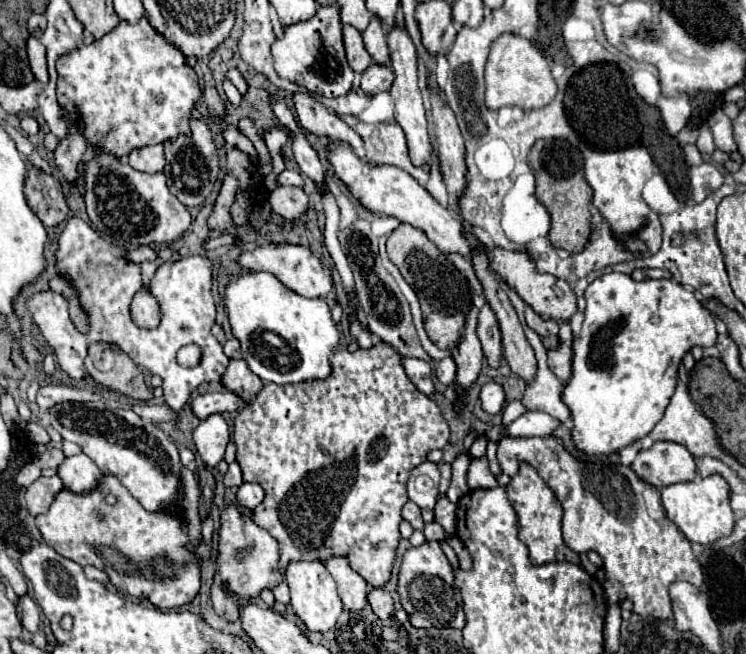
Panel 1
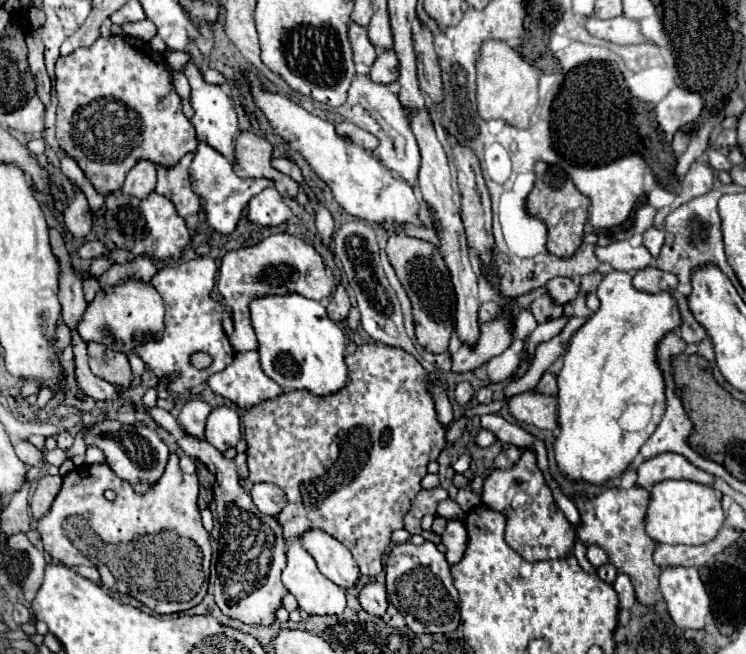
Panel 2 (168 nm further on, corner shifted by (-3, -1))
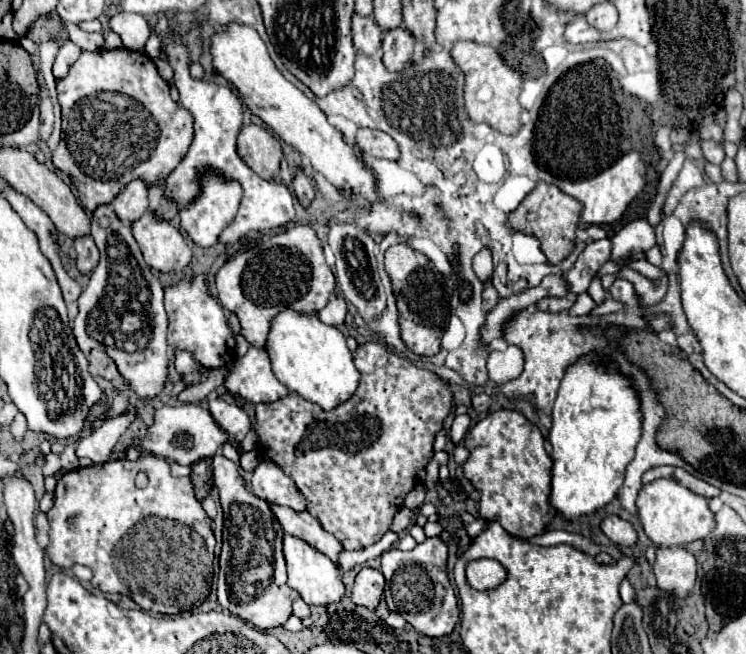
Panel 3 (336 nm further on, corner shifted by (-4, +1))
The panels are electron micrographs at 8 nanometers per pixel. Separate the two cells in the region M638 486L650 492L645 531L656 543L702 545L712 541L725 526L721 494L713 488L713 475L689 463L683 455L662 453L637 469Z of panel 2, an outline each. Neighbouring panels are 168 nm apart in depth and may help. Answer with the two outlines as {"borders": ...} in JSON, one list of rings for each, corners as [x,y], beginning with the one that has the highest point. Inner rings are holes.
{"borders":[[[[662,453],[653,459],[644,461],[637,469],[638,486],[651,489],[656,483],[667,480],[685,480],[713,486],[713,475],[698,469],[689,463],[683,455]]],[[[667,480],[653,485],[646,511],[645,531],[656,543],[702,545],[712,541],[725,526],[721,494],[713,486],[685,480]]]]}

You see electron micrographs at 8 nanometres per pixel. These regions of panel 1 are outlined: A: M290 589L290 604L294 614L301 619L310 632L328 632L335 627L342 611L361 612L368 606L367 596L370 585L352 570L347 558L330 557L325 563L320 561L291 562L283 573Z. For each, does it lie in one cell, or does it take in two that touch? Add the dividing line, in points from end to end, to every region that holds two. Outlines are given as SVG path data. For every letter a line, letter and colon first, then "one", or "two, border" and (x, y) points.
A: two, border (324, 563), (324, 567), (334, 580), (338, 597), (344, 610)

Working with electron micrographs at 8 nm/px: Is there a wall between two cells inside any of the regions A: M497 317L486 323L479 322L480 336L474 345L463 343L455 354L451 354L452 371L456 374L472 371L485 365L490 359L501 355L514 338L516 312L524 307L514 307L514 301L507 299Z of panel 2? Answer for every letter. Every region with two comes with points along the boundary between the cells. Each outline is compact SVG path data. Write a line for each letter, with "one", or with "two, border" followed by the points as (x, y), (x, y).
A: one

